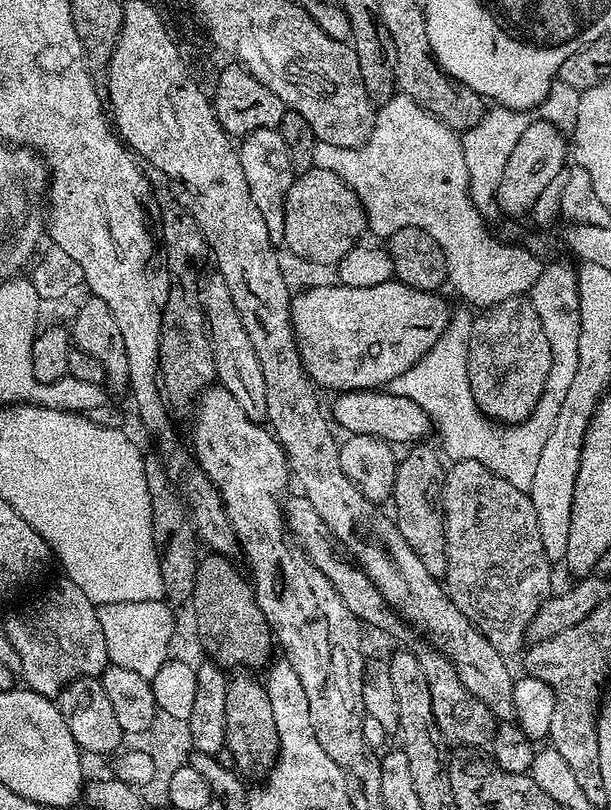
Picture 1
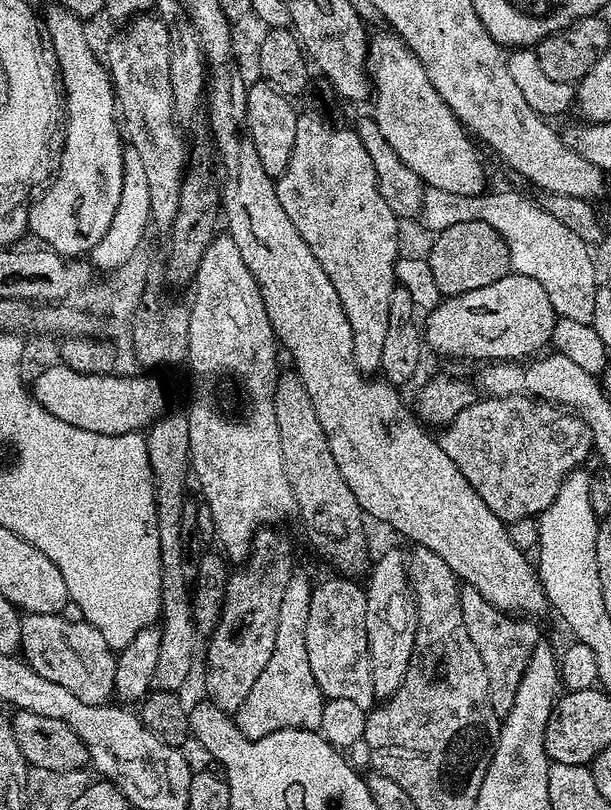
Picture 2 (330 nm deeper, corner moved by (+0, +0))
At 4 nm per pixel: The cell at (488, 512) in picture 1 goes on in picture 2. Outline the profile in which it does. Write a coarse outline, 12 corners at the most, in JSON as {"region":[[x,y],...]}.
{"region":[[461,587],[462,622],[503,718],[538,643],[535,623]]}

